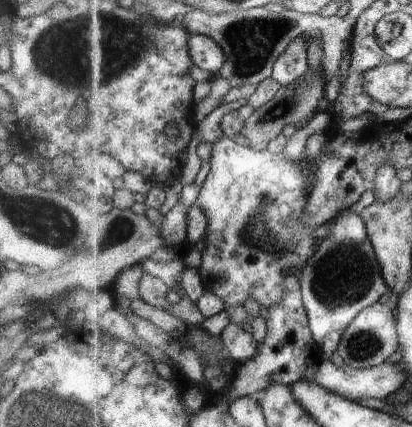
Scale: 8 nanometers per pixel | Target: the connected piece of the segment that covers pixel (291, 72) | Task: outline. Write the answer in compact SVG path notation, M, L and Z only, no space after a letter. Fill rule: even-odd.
M302 36L295 38L275 62L272 78L280 86L285 87L287 84L301 79L308 70L308 54L306 54L308 39L308 37Z

